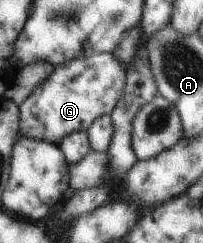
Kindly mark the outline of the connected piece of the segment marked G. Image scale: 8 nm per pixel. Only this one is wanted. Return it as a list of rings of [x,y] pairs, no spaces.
[[[113,53],[63,63],[21,103],[20,133],[26,138],[59,145],[73,132],[87,133],[95,119],[110,114],[123,97],[125,88],[126,71]]]

